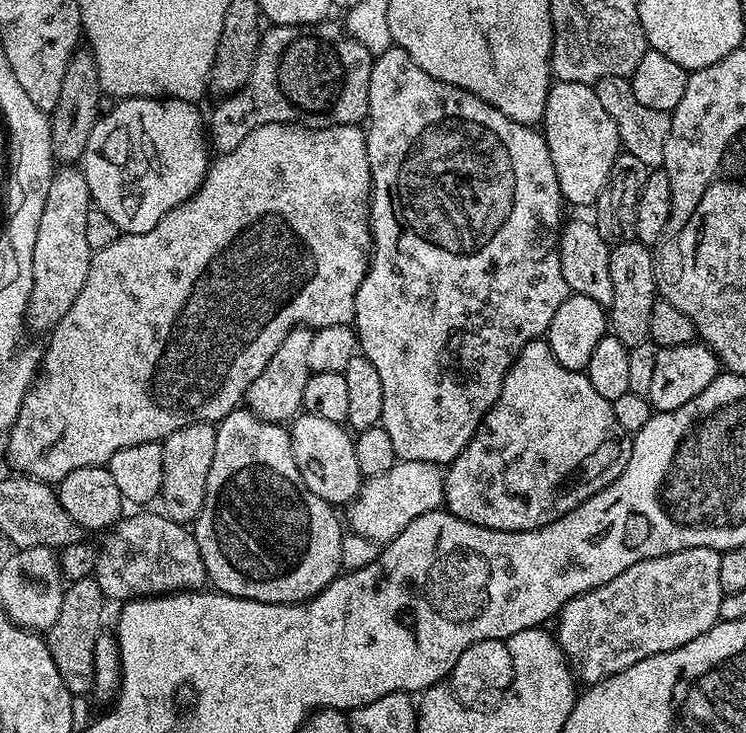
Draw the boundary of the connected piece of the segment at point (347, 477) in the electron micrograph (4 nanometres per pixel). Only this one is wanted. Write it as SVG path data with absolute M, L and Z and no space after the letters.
M304 412L291 421L288 437L294 450L298 474L302 474L302 482L306 482L306 486L310 486L318 498L330 505L348 505L358 494L362 483L358 458L354 455L356 441L353 433L344 424L329 422L327 418L318 418L318 414Z

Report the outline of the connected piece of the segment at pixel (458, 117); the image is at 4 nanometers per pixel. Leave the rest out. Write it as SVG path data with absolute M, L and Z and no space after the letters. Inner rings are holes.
M395 46L387 48L382 55L375 57L372 61L370 98L368 99L368 118L366 121L366 154L370 158L370 166L372 167L372 258L368 262L368 272L364 276L362 286L358 286L358 294L356 295L354 327L358 348L363 356L370 358L370 362L374 362L374 367L378 369L382 381L382 418L380 424L386 430L386 434L390 434L390 442L394 445L397 461L430 462L431 464L447 466L452 463L454 458L458 458L458 454L462 454L462 450L476 432L477 426L482 422L482 418L494 406L494 402L504 385L506 374L513 362L520 357L520 351L530 341L539 340L547 333L550 321L553 320L554 313L558 311L558 306L562 306L562 302L566 302L566 298L570 295L570 290L566 286L566 278L562 278L562 262L560 261L560 229L562 227L560 204L562 205L562 197L558 186L558 174L554 174L554 162L550 158L550 150L546 146L543 135L533 125L514 122L514 118L502 114L502 110L490 106L482 98L426 74L426 70L422 70L422 66L418 66L418 62L414 62L414 58L410 58L410 54L406 54L406 50Z

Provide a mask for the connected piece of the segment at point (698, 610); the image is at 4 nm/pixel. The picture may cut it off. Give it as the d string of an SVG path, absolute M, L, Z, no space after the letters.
M687 548L658 558L646 558L630 566L630 570L622 570L614 582L606 582L606 586L598 586L566 602L555 621L554 635L575 675L591 686L622 670L630 670L642 658L678 650L678 646L694 642L698 634L706 634L720 620L720 603L725 594L722 582L718 582L719 561L720 553L713 548Z

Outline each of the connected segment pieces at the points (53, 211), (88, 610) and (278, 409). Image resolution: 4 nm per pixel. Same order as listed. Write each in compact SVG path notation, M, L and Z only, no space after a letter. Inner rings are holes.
M64 166L57 171L56 177L50 182L50 194L46 194L46 202L42 206L42 218L38 222L38 238L34 238L32 251L32 289L28 303L26 324L36 332L51 333L53 326L62 322L66 310L74 306L74 298L86 286L86 274L90 270L92 251L86 246L86 214L92 204L92 196L86 186L83 171L76 166Z
M92 576L73 580L64 589L62 614L58 614L54 626L46 633L54 666L58 666L58 674L62 674L62 682L66 682L73 696L87 697L93 691L94 646L97 638L102 635L100 615L104 612L104 605L106 605L105 596Z
M303 326L293 328L289 332L288 337L282 342L282 346L278 346L274 358L270 358L270 362L266 362L266 370L262 370L262 374L258 374L258 378L254 378L254 382L250 382L244 395L249 412L271 424L284 424L291 421L303 409L302 393L306 391L306 382L312 375L309 361L312 334L313 329Z

